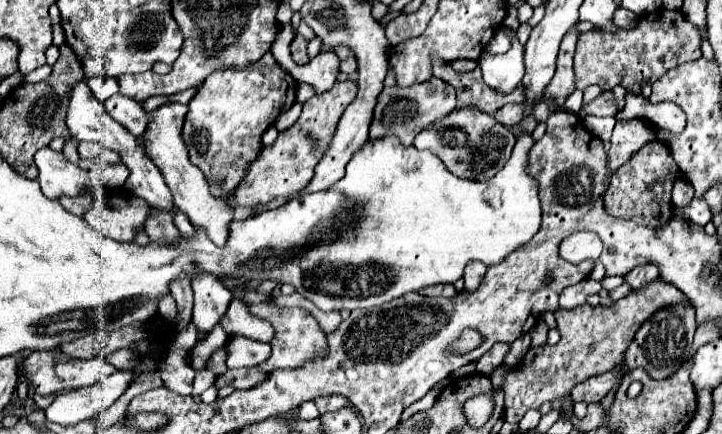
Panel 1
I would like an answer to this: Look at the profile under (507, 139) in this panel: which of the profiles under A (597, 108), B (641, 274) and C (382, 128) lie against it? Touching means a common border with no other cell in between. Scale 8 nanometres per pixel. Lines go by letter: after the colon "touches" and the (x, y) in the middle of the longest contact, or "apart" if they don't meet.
A: apart
B: apart
C: touches (431, 123)

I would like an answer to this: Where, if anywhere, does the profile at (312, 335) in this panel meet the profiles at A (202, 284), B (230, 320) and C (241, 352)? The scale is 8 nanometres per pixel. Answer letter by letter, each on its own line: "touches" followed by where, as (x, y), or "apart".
A: touches (226, 287)
B: touches (256, 316)
C: touches (270, 353)

